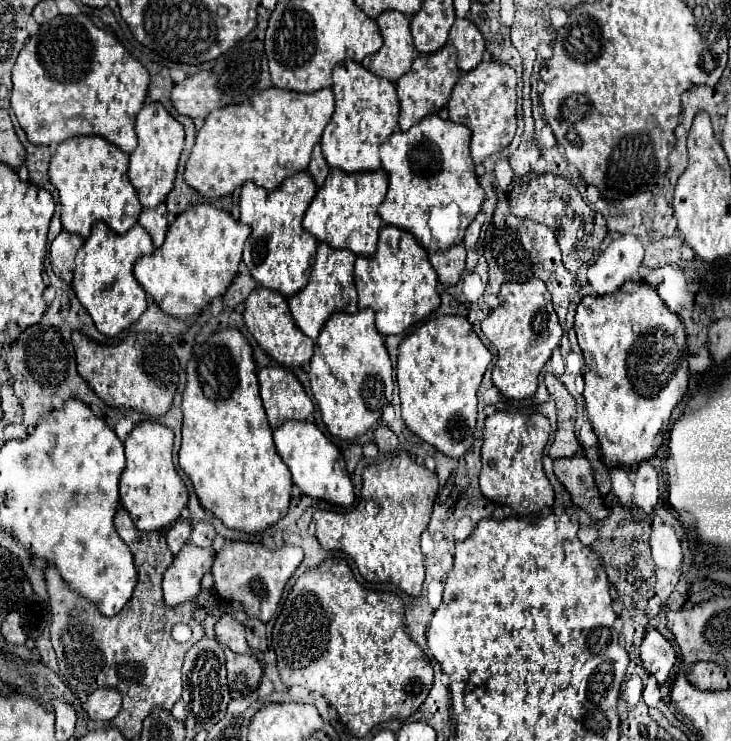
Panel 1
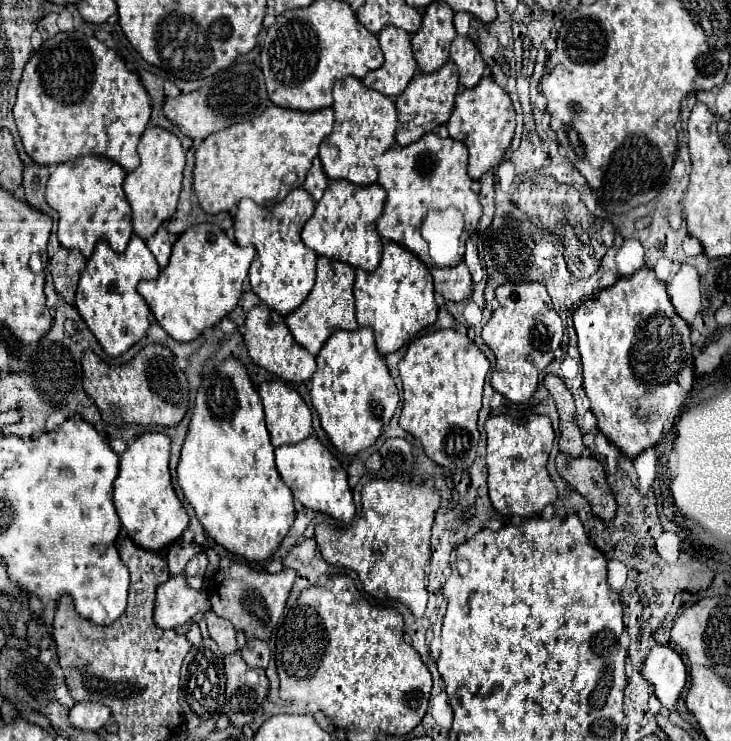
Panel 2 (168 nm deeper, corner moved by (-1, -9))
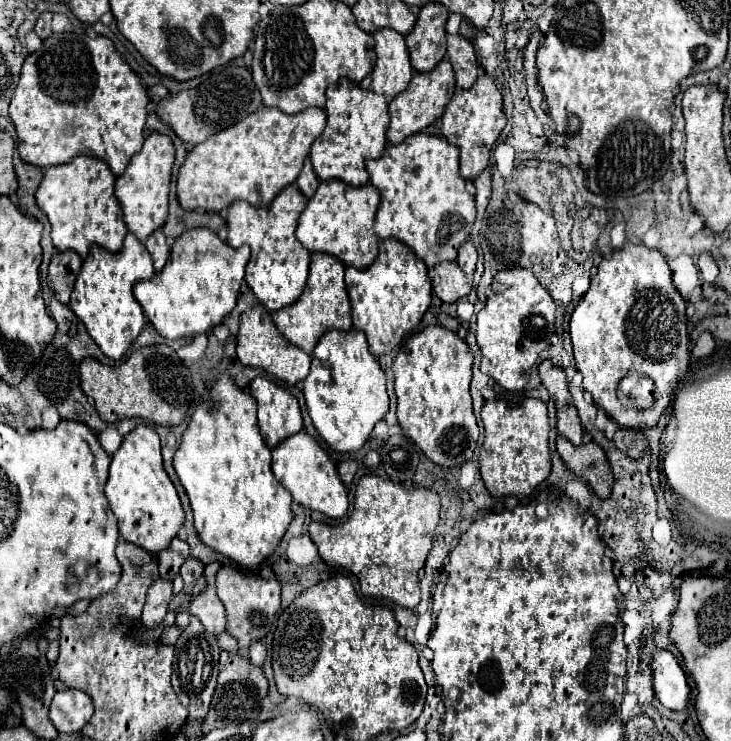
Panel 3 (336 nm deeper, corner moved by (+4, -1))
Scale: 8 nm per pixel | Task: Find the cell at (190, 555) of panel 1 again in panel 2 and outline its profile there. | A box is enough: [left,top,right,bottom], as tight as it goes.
[154,577,208,629]

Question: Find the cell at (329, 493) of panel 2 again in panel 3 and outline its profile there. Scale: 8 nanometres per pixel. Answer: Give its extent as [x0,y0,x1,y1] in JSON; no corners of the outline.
[271,431,349,519]

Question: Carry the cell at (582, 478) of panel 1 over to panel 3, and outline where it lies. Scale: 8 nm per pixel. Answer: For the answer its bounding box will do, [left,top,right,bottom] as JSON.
[557,437,613,499]

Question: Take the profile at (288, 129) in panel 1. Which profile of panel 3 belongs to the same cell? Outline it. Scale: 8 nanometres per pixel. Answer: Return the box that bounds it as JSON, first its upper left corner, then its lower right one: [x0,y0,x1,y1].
[177,107,327,211]

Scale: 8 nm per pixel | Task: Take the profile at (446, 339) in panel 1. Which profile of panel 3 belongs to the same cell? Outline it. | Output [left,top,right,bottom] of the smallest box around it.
[393,325,479,467]

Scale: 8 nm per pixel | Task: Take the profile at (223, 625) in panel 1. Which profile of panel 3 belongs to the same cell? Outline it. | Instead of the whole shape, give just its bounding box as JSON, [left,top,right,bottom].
[189,561,227,637]

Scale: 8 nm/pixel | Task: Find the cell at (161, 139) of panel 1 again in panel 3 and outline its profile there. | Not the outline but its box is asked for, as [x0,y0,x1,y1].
[115,133,175,243]

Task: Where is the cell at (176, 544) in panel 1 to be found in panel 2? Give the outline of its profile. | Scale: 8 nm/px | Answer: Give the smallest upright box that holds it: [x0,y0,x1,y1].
[166,539,202,577]

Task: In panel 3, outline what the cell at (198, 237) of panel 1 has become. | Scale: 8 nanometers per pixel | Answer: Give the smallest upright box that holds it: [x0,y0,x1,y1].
[133,227,249,339]

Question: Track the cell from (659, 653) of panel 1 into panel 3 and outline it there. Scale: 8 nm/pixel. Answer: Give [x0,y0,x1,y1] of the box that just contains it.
[651,651,691,711]

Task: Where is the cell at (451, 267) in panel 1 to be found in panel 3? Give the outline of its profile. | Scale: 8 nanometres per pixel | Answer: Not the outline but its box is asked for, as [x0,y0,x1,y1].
[429,261,473,303]

